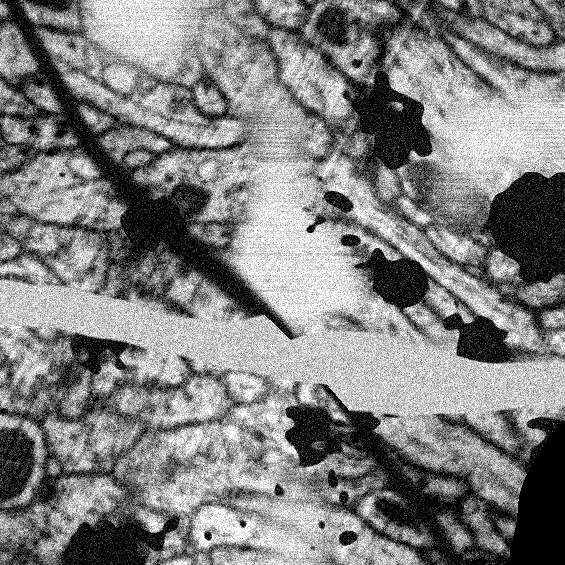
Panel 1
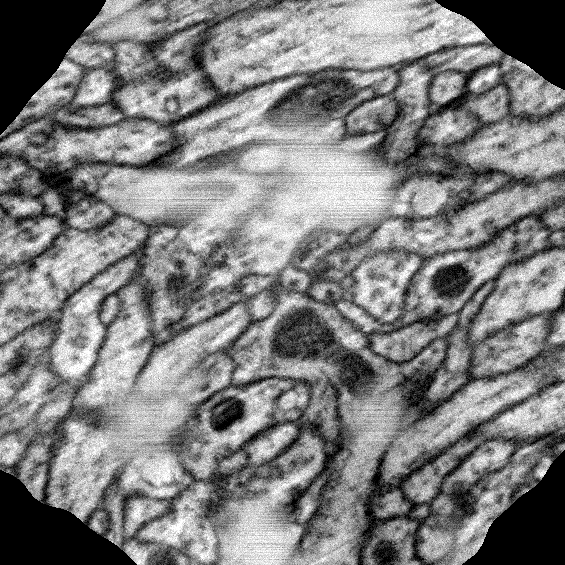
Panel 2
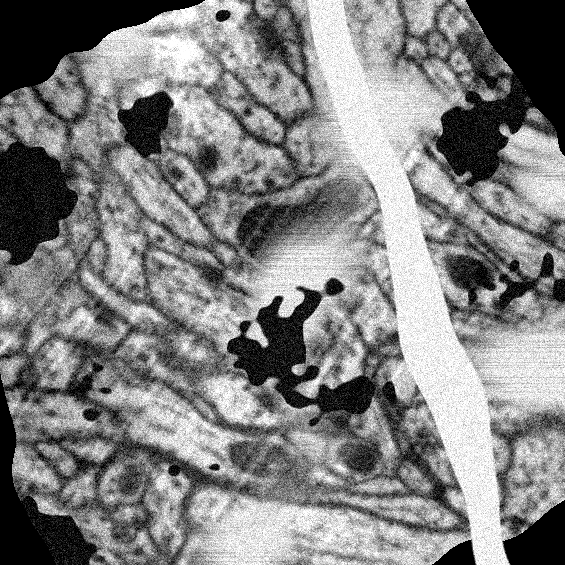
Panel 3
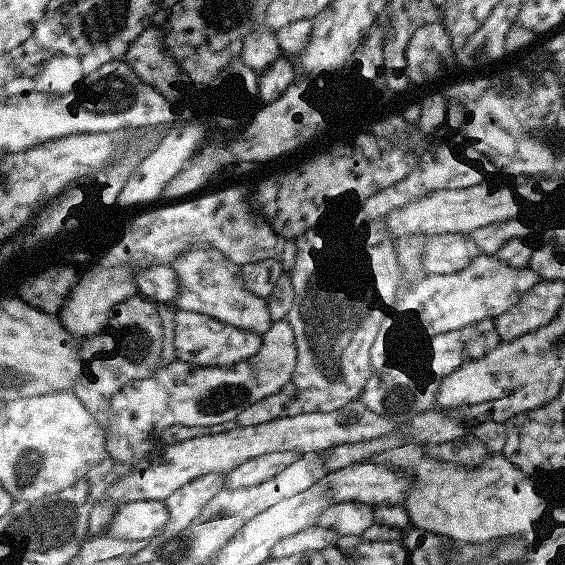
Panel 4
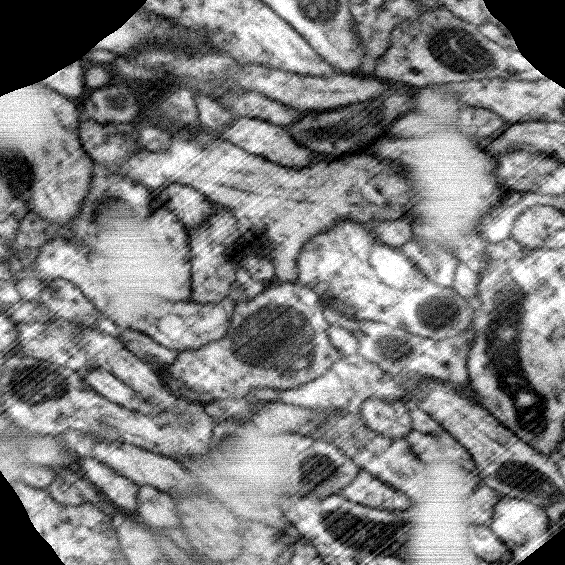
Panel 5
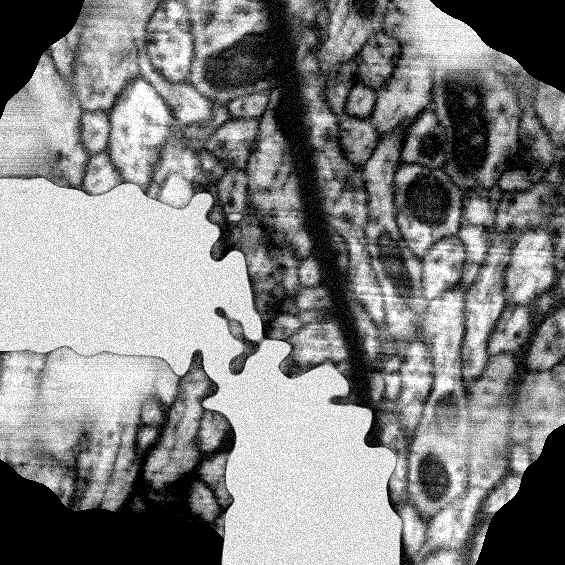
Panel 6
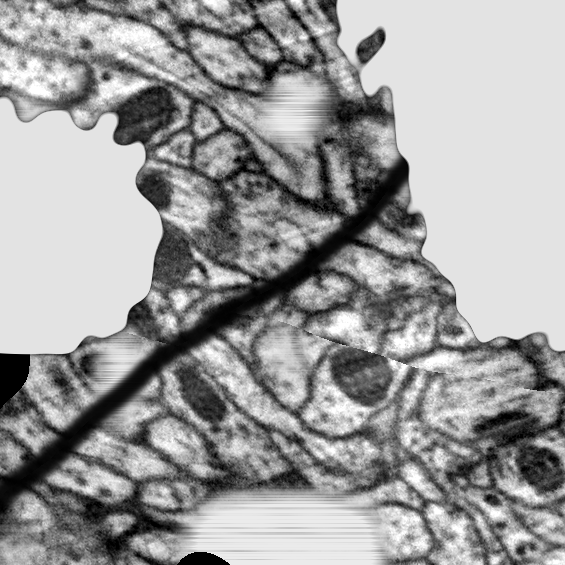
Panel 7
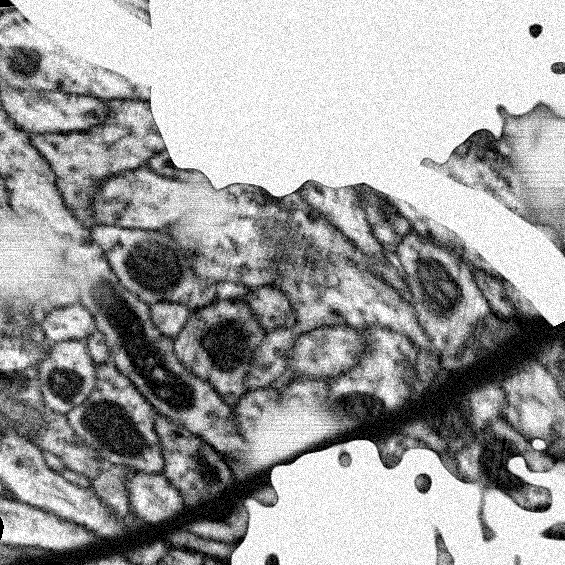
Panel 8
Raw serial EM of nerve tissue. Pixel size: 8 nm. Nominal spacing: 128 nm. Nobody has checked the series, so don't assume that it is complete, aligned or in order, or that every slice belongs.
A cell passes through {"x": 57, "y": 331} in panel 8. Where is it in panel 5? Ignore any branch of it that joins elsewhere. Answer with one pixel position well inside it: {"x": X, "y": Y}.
{"x": 389, "y": 417}

